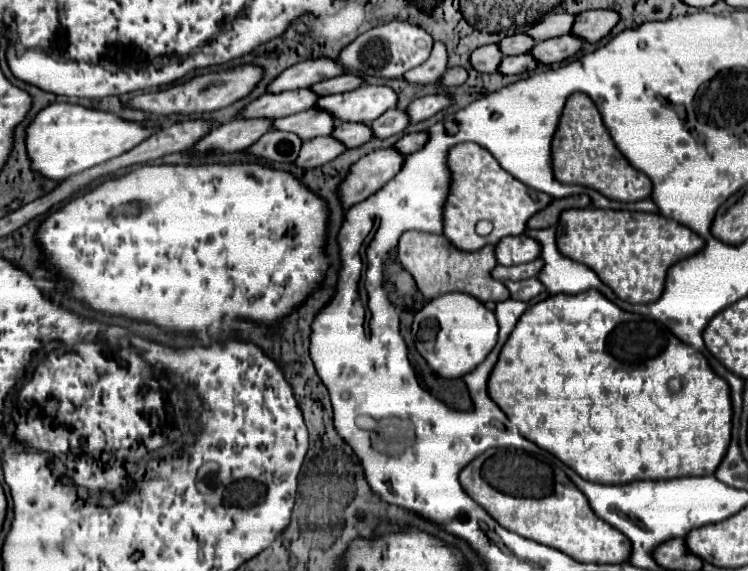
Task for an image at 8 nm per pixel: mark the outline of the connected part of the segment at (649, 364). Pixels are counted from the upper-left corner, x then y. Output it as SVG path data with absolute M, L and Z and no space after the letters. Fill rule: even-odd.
M586 290L580 294L554 294L534 306L530 306L524 316L520 316L516 328L508 336L498 362L494 364L490 378L488 378L488 394L496 402L496 406L508 416L512 426L518 428L518 432L540 446L542 450L556 456L560 462L564 462L568 468L572 468L578 476L592 482L602 484L626 484L634 480L668 480L668 478L682 478L682 476L706 476L714 474L716 464L720 464L720 458L724 458L724 452L730 444L730 430L732 430L732 402L730 402L730 388L728 384L712 372L706 358L690 350L688 346L680 344L676 336L656 328L656 322L640 316L640 314L628 314L620 310L610 300L604 300L600 292ZM672 378L680 380L680 390L674 392L668 388L668 382Z

